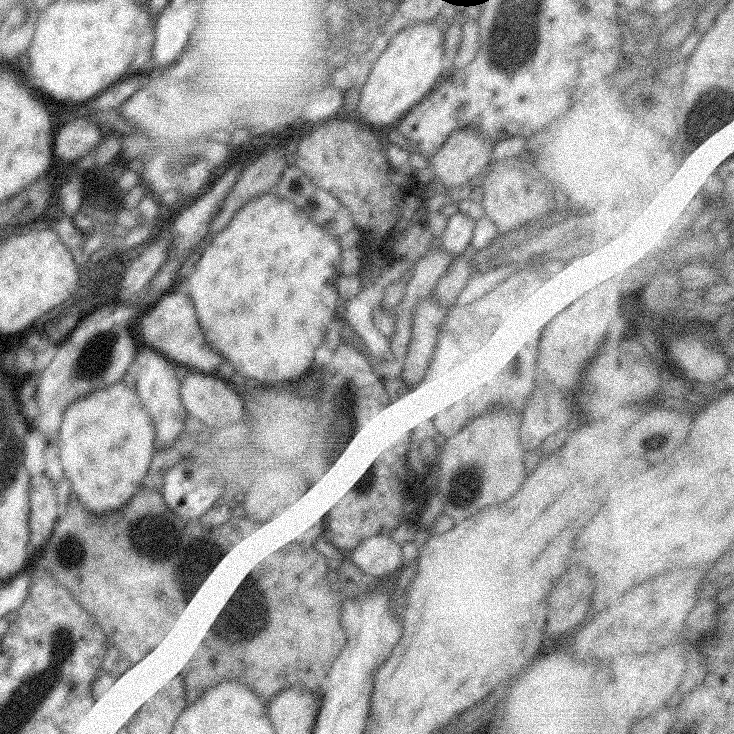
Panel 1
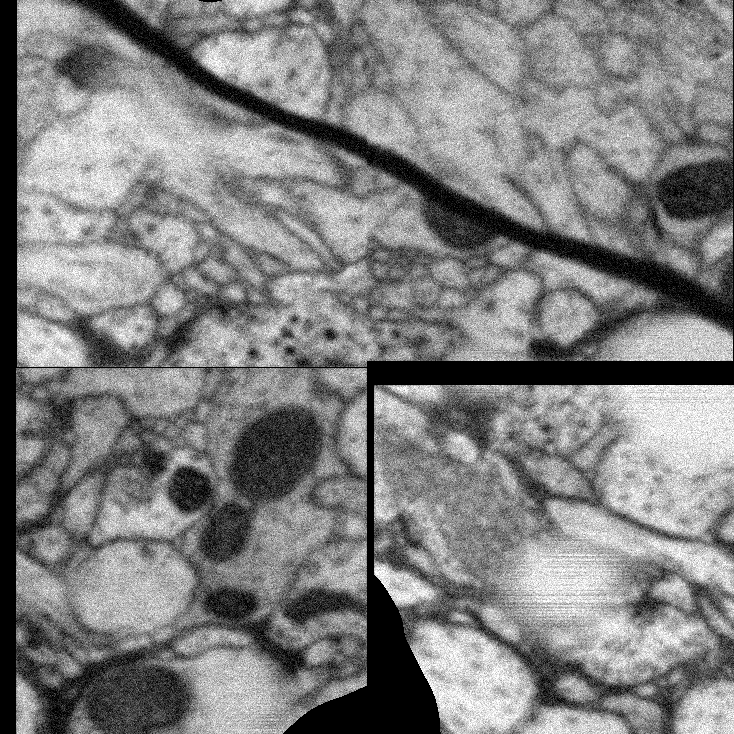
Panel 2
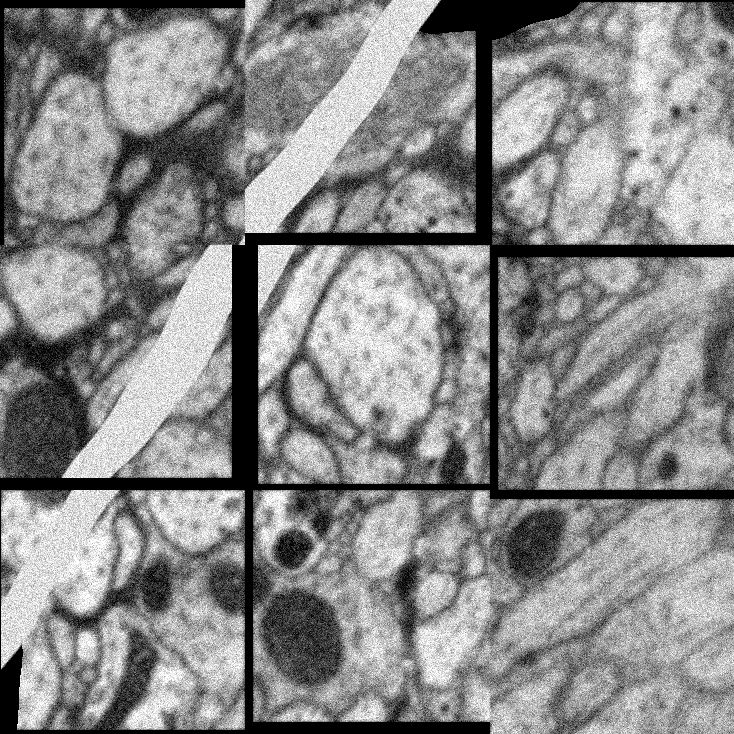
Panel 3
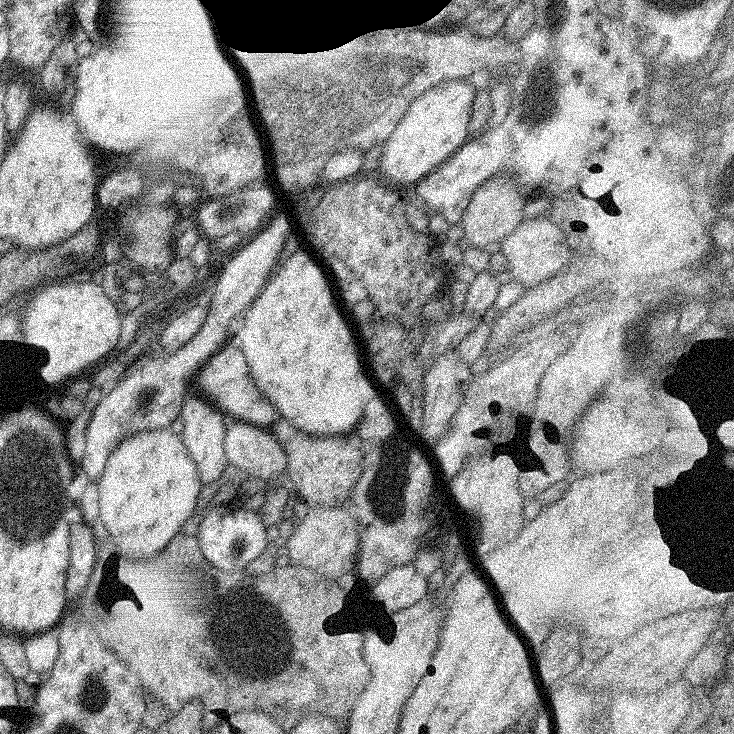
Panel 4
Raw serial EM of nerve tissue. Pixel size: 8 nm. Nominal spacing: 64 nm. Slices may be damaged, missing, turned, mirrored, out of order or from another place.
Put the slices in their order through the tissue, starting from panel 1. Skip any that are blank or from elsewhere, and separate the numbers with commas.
1, 4, 3, 2

